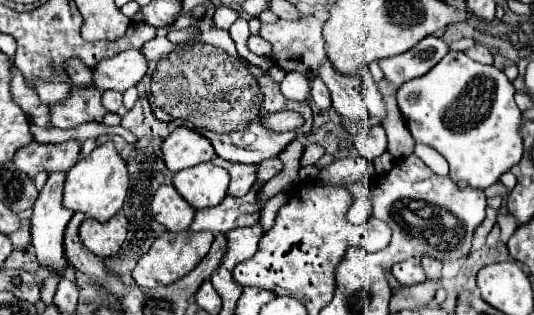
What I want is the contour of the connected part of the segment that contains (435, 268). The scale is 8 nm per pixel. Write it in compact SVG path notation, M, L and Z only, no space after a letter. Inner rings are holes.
M423 257L421 259L421 265L423 265L423 269L425 269L425 275L427 275L427 279L433 279L433 281L437 281L437 279L441 279L441 261L437 261L437 259L429 259L429 257Z

